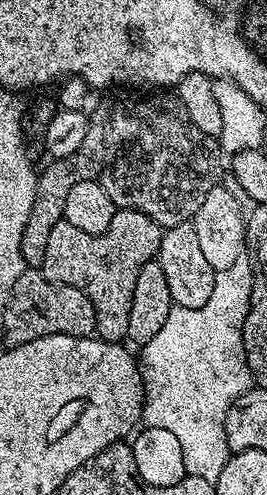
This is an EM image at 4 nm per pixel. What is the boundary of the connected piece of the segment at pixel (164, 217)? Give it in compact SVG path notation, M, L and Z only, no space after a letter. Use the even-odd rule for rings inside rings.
M151 95L155 96L144 100L101 101L95 113L90 113L81 146L65 158L51 160L48 168L38 173L33 210L29 210L29 222L21 234L21 254L28 269L42 265L49 230L63 219L65 198L77 182L95 180L107 189L116 209L137 210L164 230L194 221L205 194L221 180L216 141L193 126L178 95Z

